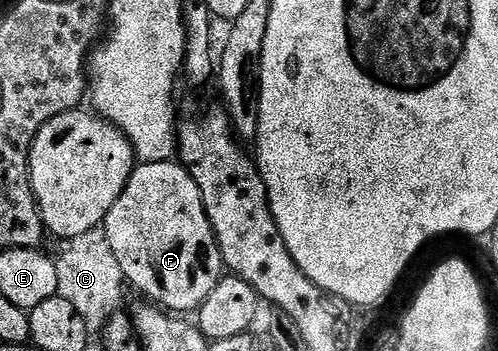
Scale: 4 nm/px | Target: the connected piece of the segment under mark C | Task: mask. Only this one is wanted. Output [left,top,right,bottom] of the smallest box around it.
[56,225,125,333]

